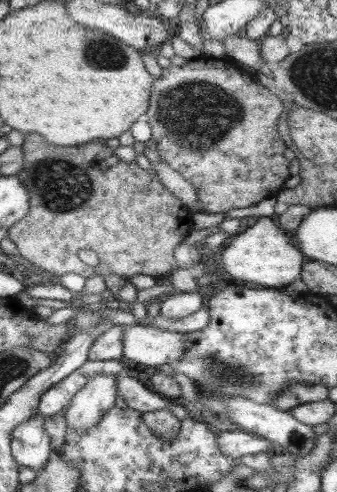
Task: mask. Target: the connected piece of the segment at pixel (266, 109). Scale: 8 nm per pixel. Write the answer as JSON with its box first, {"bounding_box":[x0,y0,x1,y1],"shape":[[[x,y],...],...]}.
{"bounding_box":[146,56,291,214],"shape":[[[203,56],[189,60],[185,66],[171,65],[167,69],[163,69],[161,77],[153,81],[150,107],[146,115],[152,128],[151,140],[158,144],[157,150],[159,150],[161,158],[175,172],[179,172],[187,182],[193,184],[199,202],[203,205],[205,212],[217,214],[217,212],[226,213],[229,210],[233,210],[233,208],[255,206],[264,198],[277,196],[285,181],[291,177],[289,174],[289,161],[283,155],[287,146],[283,142],[283,139],[281,139],[281,134],[278,130],[278,120],[279,116],[283,114],[283,110],[285,110],[283,101],[278,96],[275,96],[268,88],[265,88],[249,71],[232,63],[229,59],[212,59]]]}

